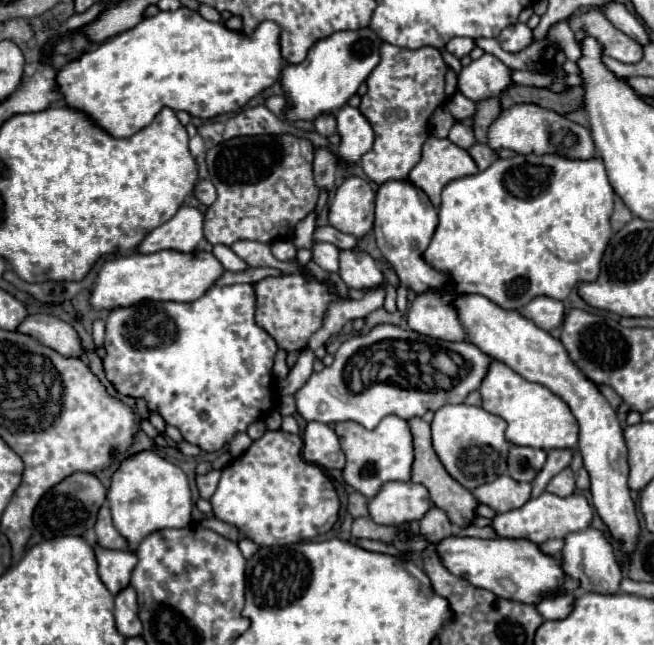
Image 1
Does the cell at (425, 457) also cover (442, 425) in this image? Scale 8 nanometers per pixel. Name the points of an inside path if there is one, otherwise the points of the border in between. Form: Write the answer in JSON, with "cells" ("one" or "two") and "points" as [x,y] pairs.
{"cells":"two","points":[[429,422],[432,445],[441,464],[461,486],[472,491]]}

